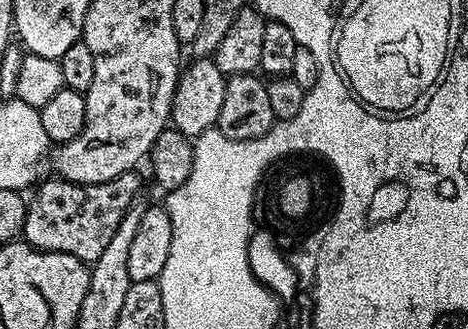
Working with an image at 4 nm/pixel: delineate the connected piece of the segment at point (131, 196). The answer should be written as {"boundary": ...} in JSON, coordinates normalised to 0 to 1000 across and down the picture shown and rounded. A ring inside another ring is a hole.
{"boundary":[[[293,517],[267,520],[256,526],[256,538],[220,556],[147,556],[143,544],[122,538],[107,538],[100,556],[83,553],[77,568],[81,584],[75,587],[73,608],[68,602],[62,608],[56,632],[45,723],[88,763],[145,769],[173,799],[199,805],[205,781],[222,769],[231,733],[239,733],[256,672],[265,672],[265,647],[274,647],[274,635],[297,602],[295,578],[303,568],[303,544],[295,529]]]}

